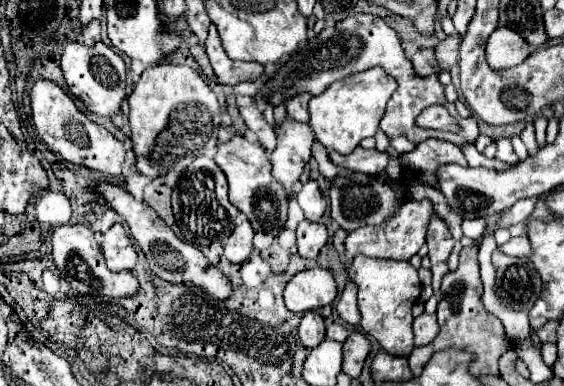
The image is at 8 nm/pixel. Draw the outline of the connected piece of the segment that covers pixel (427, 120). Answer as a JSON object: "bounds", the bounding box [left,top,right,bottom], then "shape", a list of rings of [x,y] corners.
{"bounds":[417,106,459,132],"shape":[[[431,106],[425,112],[421,112],[421,116],[417,118],[417,124],[423,128],[435,128],[435,130],[451,130],[451,132],[459,130],[455,118],[451,118],[443,106]]]}

